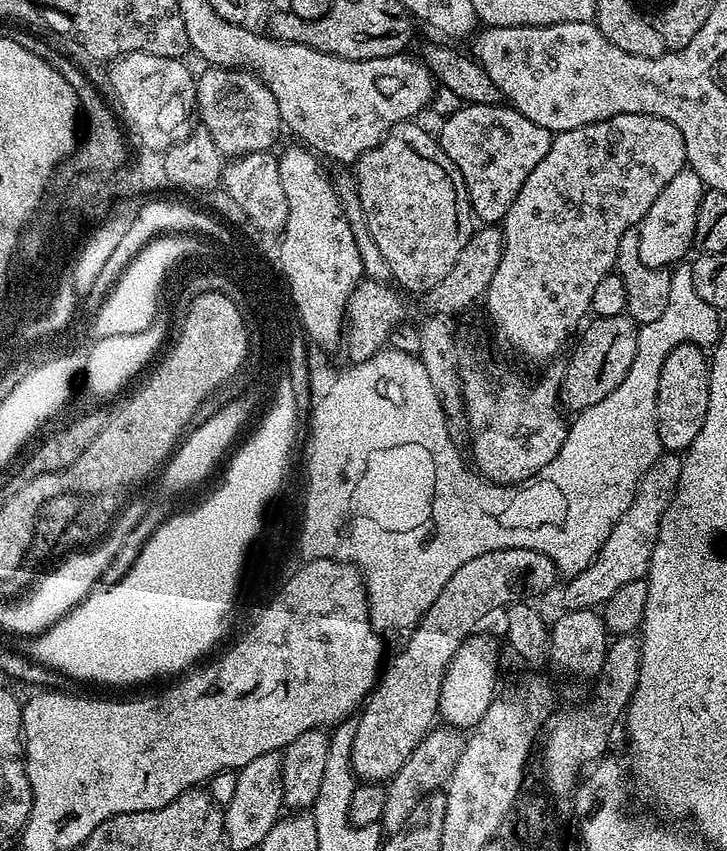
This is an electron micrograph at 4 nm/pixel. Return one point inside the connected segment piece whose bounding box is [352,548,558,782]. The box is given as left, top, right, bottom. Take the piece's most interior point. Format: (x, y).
(404, 706)

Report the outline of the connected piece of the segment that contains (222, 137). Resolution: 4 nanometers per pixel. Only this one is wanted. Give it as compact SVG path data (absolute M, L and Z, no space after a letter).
M208 66L203 69L204 73L199 73L196 81L196 108L198 109L198 118L202 123L202 127L209 132L210 138L214 140L214 146L224 158L239 158L246 154L254 154L255 152L266 152L275 149L276 139L282 133L282 125L280 123L280 111L278 110L278 102L274 102L274 94L270 92L268 87L260 80L260 77L255 72L249 70L241 70L238 68L218 68L215 66Z

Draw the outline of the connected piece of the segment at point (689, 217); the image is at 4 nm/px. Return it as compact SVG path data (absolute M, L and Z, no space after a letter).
M687 166L666 182L662 194L654 198L654 206L650 206L646 218L642 218L638 225L638 254L646 266L671 269L683 261L680 259L688 251L693 251L694 226L698 222L698 206L705 191L702 178Z

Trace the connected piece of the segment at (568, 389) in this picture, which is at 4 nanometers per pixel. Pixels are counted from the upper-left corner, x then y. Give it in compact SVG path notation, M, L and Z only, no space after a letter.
M627 314L614 318L598 316L589 319L587 324L579 333L580 341L577 342L576 349L573 350L572 357L564 368L564 376L559 377L561 405L572 414L602 402L606 394L618 390L622 378L626 378L630 370L630 362L634 362L634 350L638 350L640 329L631 316Z

